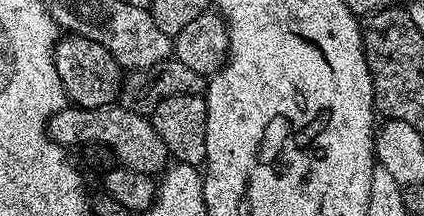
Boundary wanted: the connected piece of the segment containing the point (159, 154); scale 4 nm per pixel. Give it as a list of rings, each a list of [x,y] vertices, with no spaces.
[[[65,106],[60,112],[51,113],[47,117],[46,132],[57,144],[65,146],[76,143],[77,145],[102,144],[110,149],[113,157],[123,167],[133,168],[135,172],[156,174],[158,171],[159,173],[170,160],[166,142],[162,142],[158,130],[154,130],[151,119],[142,114],[134,114],[123,106],[106,108]]]

